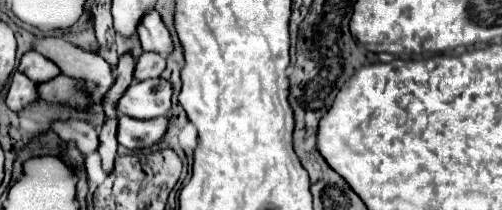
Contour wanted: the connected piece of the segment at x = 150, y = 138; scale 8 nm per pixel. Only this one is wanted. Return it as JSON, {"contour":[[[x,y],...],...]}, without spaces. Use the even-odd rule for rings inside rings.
{"contour":[[[119,114],[117,142],[133,152],[145,150],[163,140],[167,132],[167,124],[169,120],[165,116],[153,118],[153,120],[135,120],[135,118]]]}

